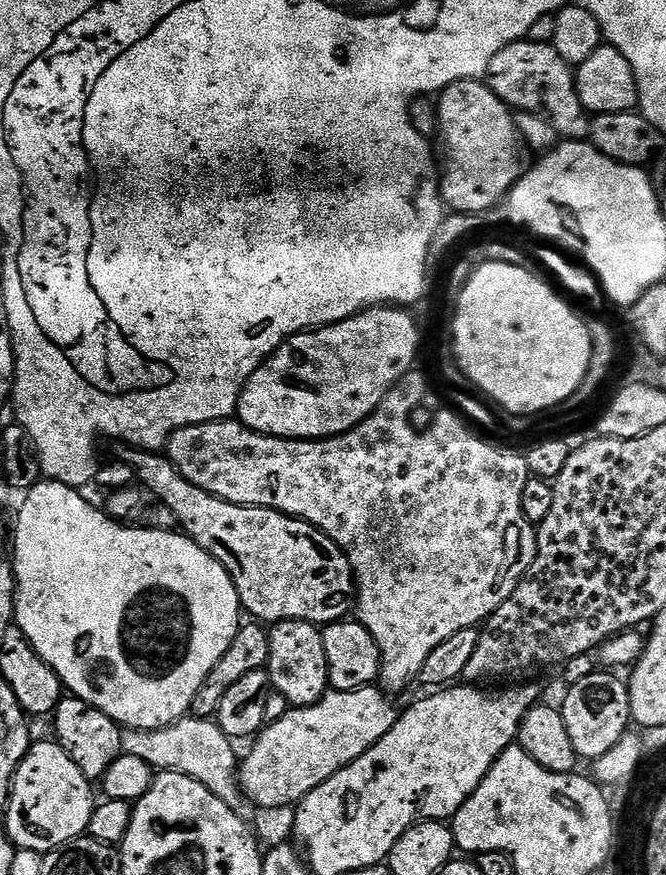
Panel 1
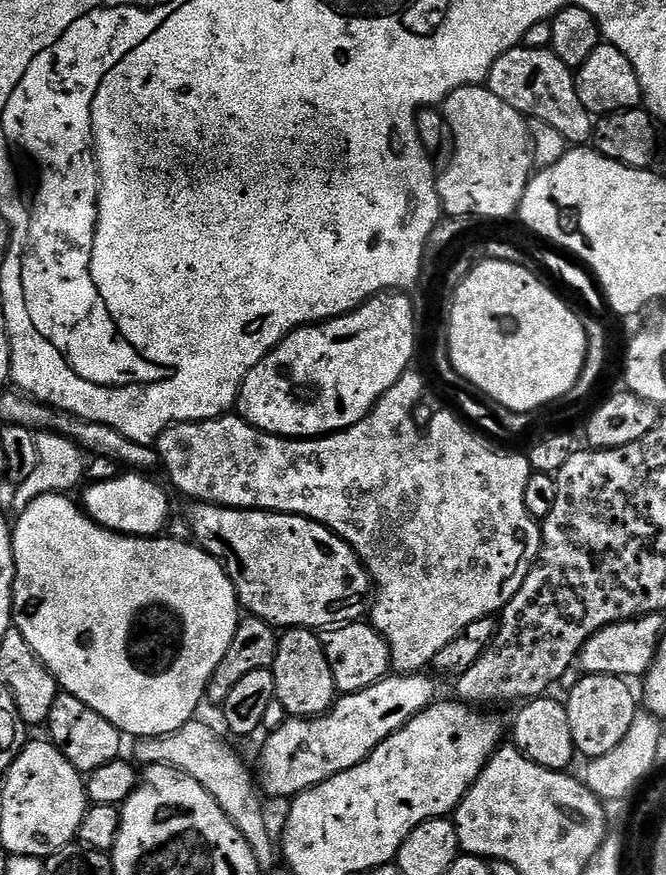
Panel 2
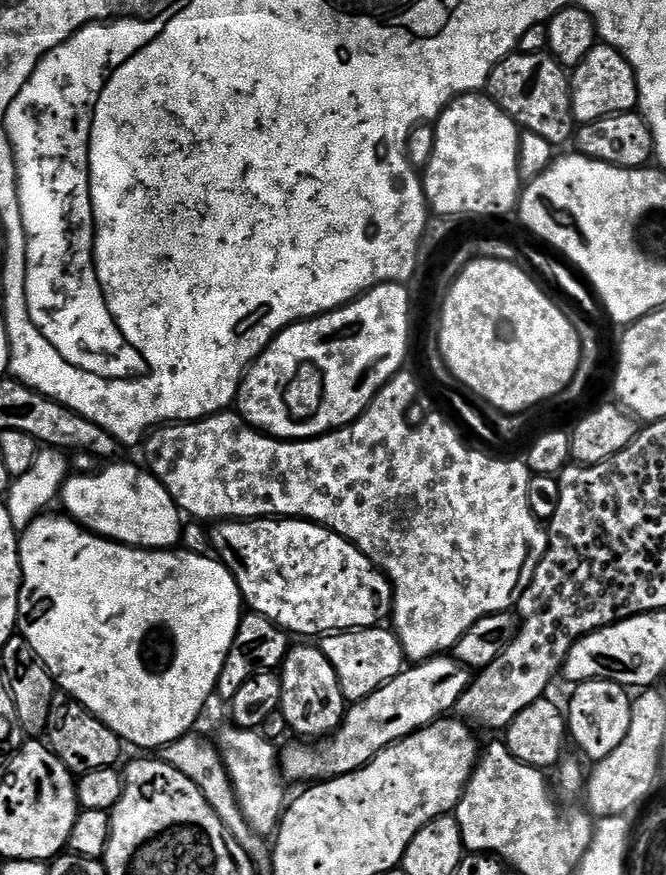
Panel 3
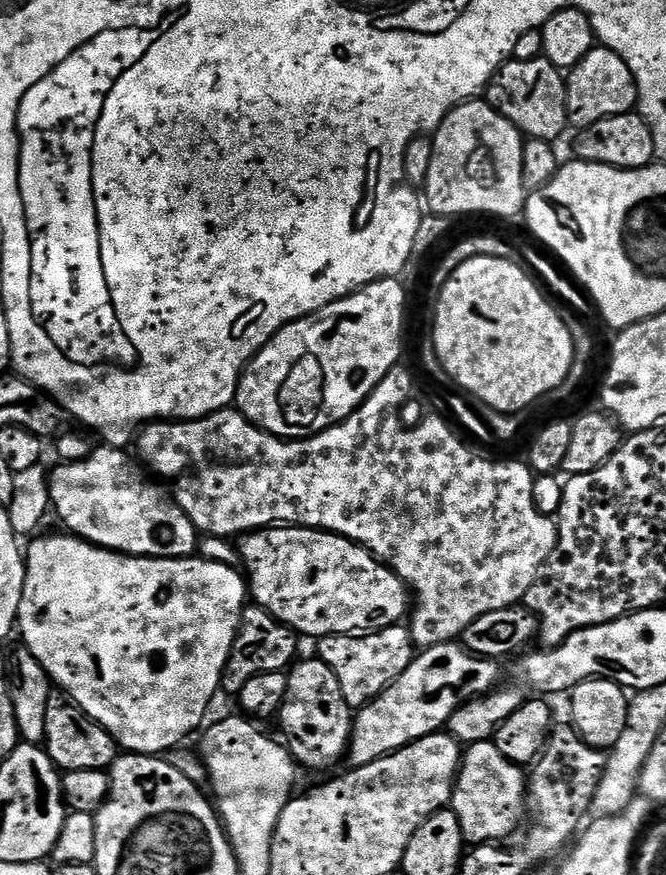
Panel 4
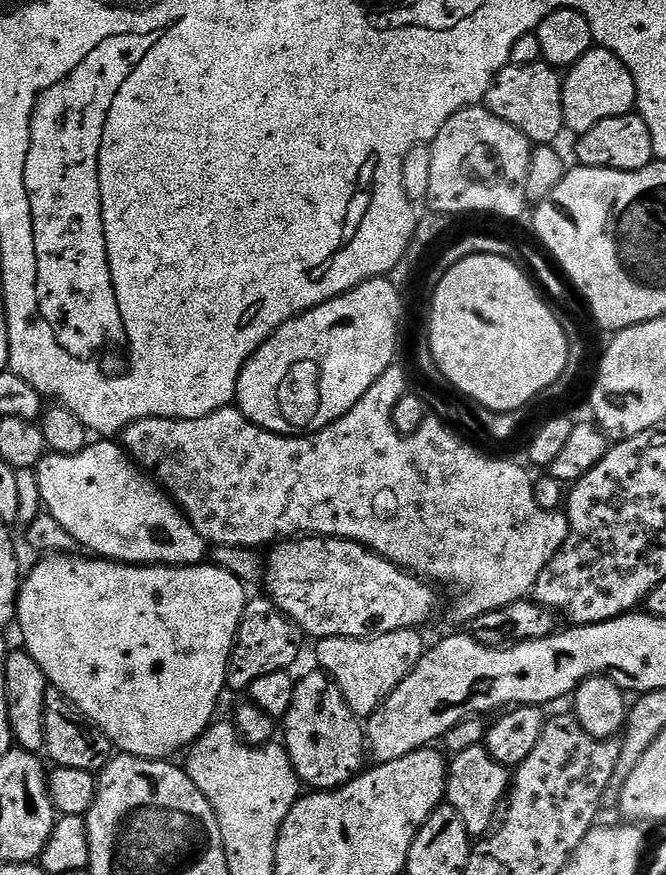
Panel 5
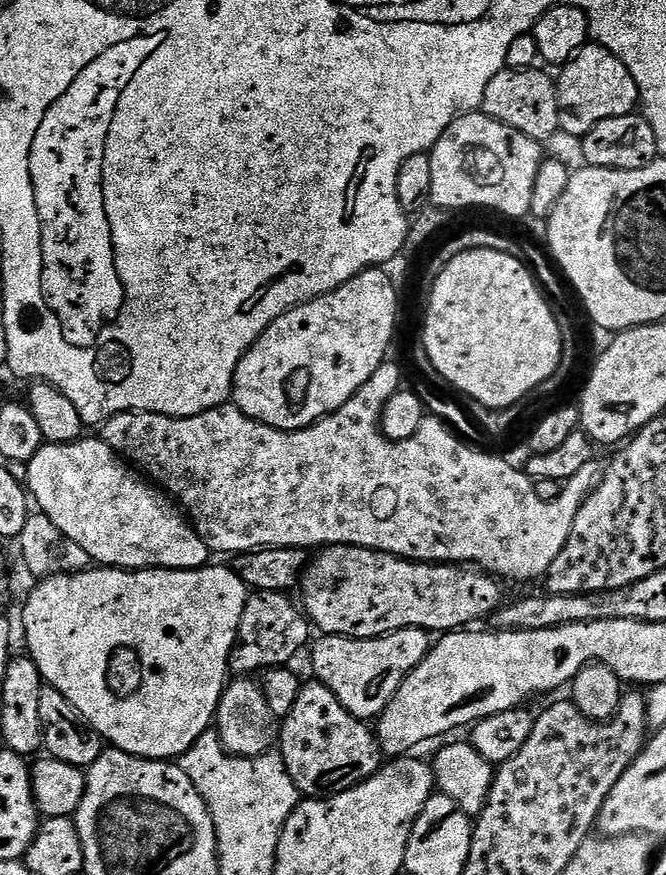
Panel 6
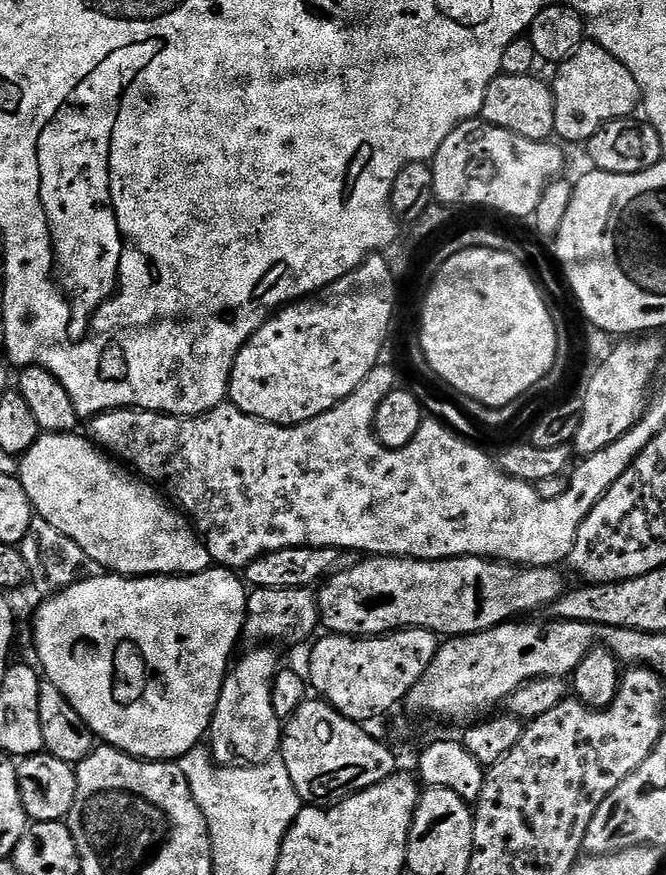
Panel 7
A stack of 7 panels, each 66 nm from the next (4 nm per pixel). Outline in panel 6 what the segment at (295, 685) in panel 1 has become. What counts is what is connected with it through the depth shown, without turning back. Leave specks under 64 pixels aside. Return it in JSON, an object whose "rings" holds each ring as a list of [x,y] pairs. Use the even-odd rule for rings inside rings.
{"rings":[[[305,683],[301,687],[298,702],[294,702],[294,710],[290,710],[290,714],[283,717],[278,737],[278,751],[286,762],[286,770],[294,786],[300,791],[301,797],[326,800],[366,782],[380,771],[382,753],[375,731],[365,721],[351,716],[325,684],[311,683]]]}

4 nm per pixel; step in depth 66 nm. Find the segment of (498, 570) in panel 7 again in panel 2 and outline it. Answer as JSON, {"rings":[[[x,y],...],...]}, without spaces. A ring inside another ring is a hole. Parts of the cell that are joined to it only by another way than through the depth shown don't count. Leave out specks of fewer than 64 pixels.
{"rings":[[[220,504],[191,505],[192,512],[187,513],[188,521],[192,527],[192,539],[199,547],[203,548],[218,561],[226,570],[232,585],[236,587],[236,599],[240,601],[245,613],[262,618],[267,624],[271,624],[280,630],[290,628],[310,628],[313,630],[327,630],[341,624],[355,624],[361,619],[360,616],[369,611],[369,597],[373,595],[372,580],[364,569],[364,563],[356,557],[356,551],[349,546],[340,536],[334,535],[324,524],[313,520],[307,520],[304,516],[291,516],[288,512],[261,512],[255,508],[224,508]]]}

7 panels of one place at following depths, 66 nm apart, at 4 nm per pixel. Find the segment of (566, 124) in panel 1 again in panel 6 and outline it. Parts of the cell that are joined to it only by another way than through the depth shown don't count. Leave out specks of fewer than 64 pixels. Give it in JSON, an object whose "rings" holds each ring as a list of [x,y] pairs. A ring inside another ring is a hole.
{"rings":[[[505,67],[504,71],[494,74],[494,78],[490,78],[490,86],[486,86],[482,111],[490,118],[526,134],[526,138],[547,142],[552,135],[560,132],[560,111],[556,80],[540,71],[539,67],[526,70]]]}

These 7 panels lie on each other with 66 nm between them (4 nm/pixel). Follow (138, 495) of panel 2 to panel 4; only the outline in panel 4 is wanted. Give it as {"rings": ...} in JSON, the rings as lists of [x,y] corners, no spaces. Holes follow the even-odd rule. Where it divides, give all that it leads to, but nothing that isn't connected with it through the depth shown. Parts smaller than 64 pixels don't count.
{"rings":[[[97,447],[84,460],[64,462],[59,465],[61,468],[51,469],[48,482],[48,493],[52,495],[51,507],[68,527],[65,529],[90,544],[109,548],[111,552],[125,552],[127,556],[191,557],[198,548],[198,533],[188,515],[155,479],[152,481],[144,477],[145,469],[135,459],[132,461],[127,451],[103,447]]]}

